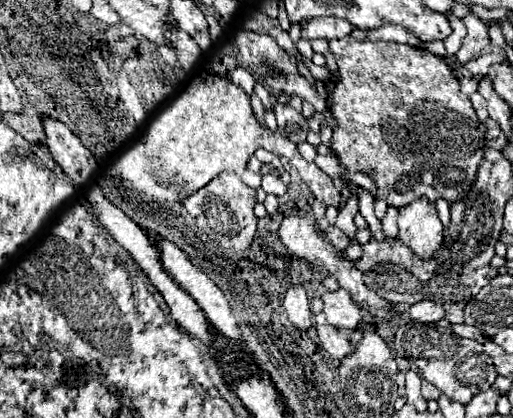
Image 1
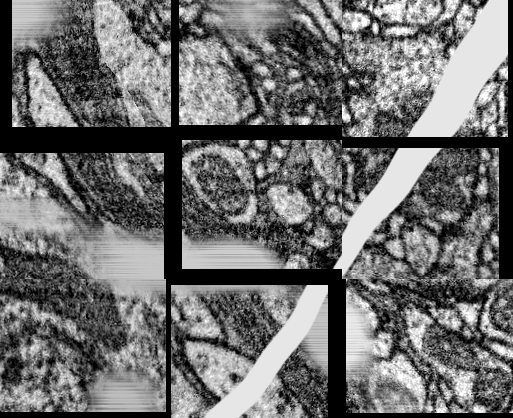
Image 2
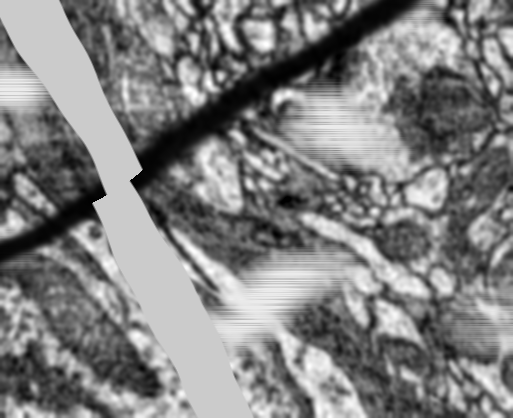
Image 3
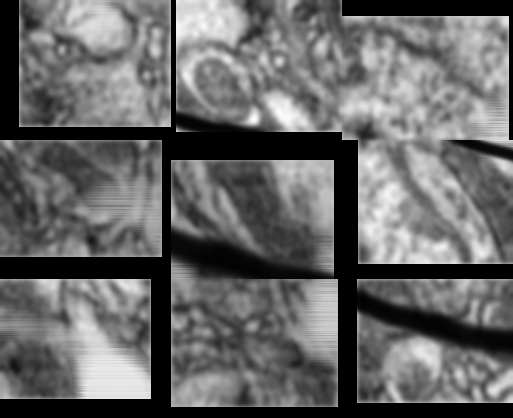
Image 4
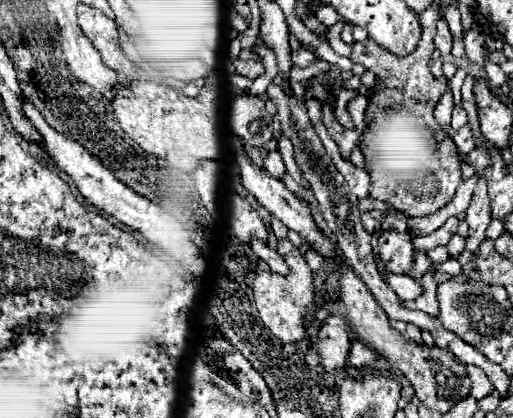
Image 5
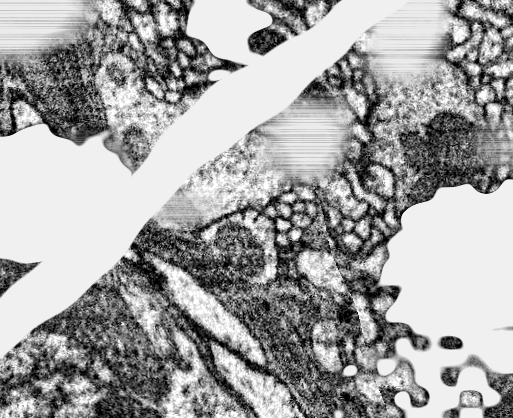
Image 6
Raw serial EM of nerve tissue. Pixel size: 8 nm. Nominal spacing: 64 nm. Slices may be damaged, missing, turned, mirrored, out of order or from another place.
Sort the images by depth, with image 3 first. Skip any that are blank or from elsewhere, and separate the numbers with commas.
3, 1, 6, 2, 4, 5

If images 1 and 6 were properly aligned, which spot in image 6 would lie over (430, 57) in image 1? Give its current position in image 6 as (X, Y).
(451, 65)

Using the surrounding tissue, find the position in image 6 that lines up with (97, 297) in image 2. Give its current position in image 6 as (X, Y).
(120, 331)

